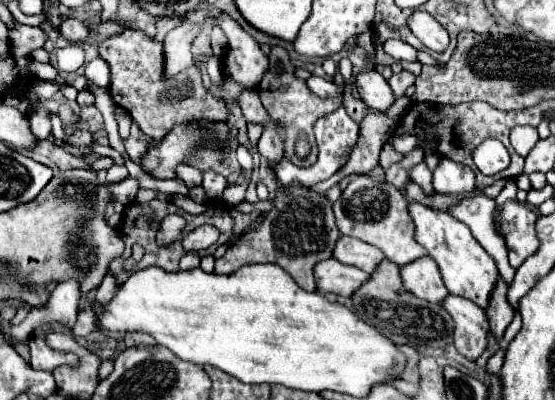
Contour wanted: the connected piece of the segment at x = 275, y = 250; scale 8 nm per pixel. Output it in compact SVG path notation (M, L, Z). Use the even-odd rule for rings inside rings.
M280 185L276 195L276 207L266 213L266 219L254 231L242 235L220 259L216 259L214 271L230 275L232 271L248 263L276 263L286 269L302 289L316 291L312 269L318 261L332 257L332 249L338 237L340 231L334 223L332 201L310 189L284 189Z

